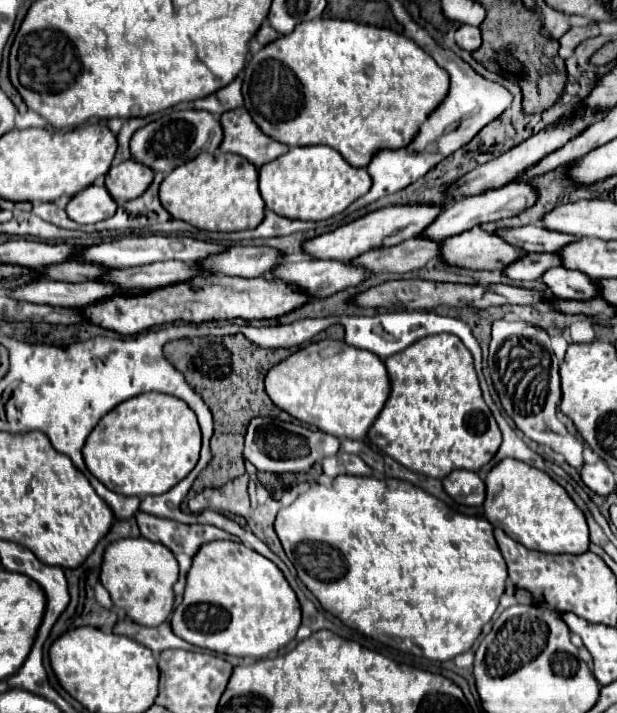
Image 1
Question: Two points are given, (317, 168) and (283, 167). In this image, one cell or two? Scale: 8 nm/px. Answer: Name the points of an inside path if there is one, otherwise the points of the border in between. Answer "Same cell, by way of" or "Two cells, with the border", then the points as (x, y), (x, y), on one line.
Same cell, by way of (311, 153), (287, 160)

